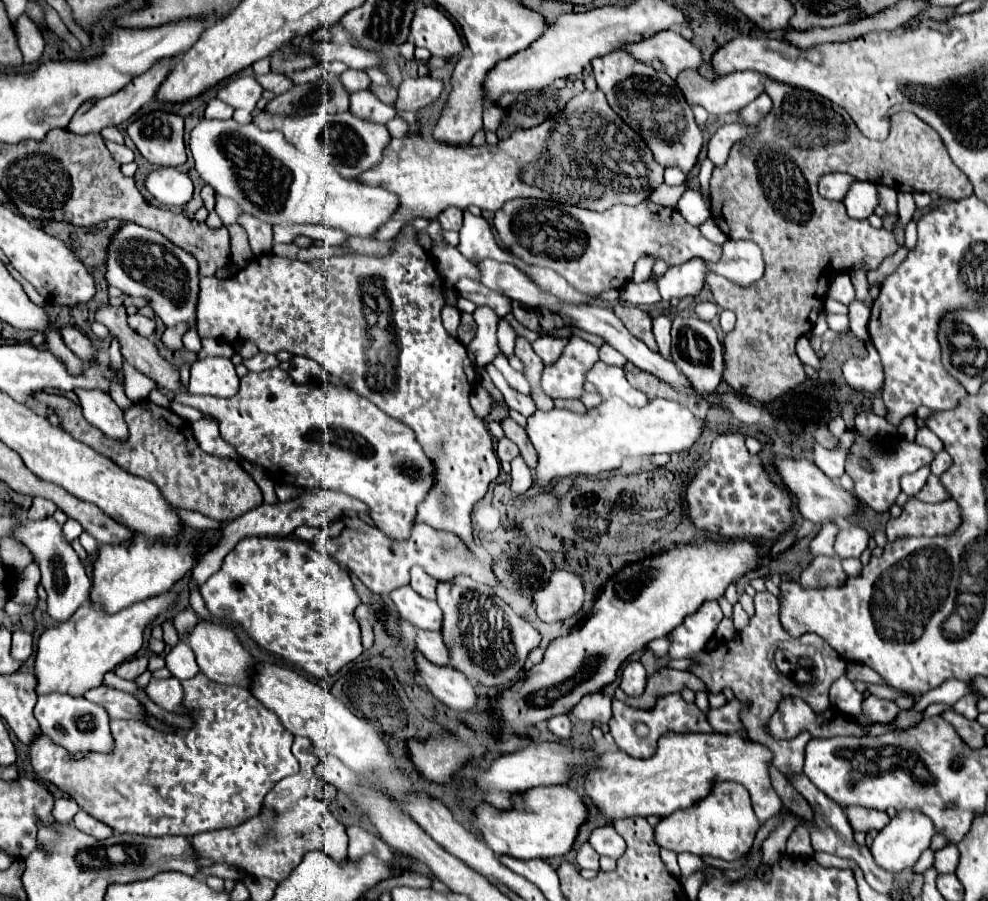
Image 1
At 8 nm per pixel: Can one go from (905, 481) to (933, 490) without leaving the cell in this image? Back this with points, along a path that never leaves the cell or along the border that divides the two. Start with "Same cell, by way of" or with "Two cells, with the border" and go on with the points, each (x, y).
Two cells, with the border (915, 497), (920, 492), (920, 489), (924, 487), (928, 477), (932, 474)

